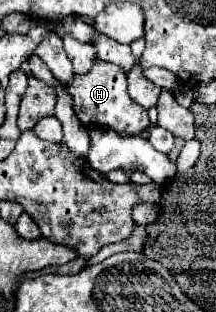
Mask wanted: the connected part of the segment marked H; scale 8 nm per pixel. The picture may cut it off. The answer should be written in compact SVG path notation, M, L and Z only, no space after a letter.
M98 60L98 64L94 64L94 68L88 74L74 78L74 82L68 86L68 92L74 98L74 112L78 114L80 122L88 128L108 126L112 130L118 130L120 134L134 136L142 134L150 126L146 108L142 108L128 96L126 74L120 68L114 68L114 64Z

